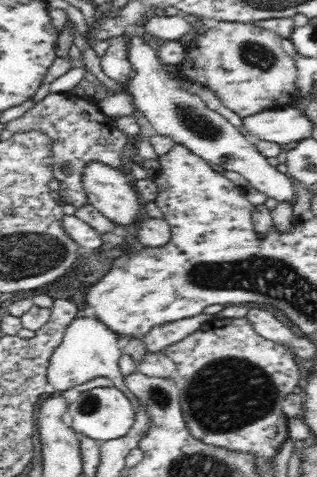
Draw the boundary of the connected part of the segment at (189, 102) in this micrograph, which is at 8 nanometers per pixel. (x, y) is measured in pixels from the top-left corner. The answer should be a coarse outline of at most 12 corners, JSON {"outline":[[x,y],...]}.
{"outline":[[129,41],[128,93],[158,135],[292,200],[287,174],[198,96],[164,58]]}

